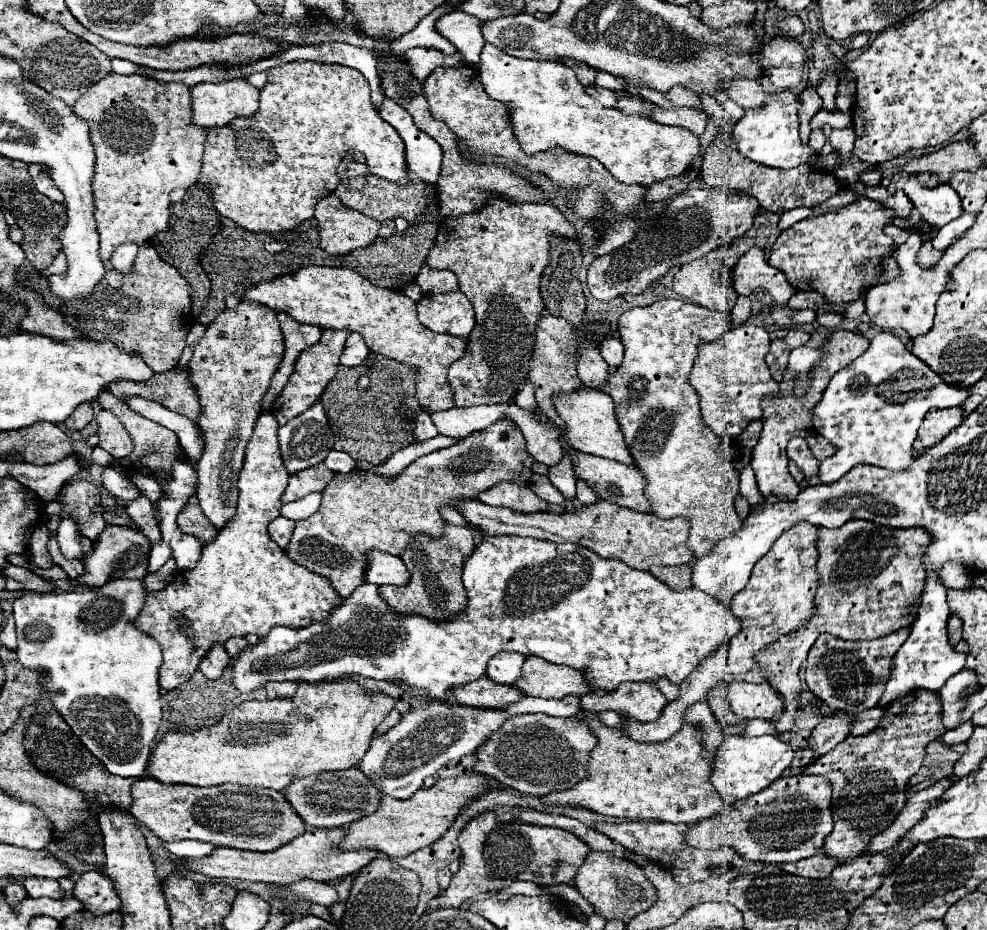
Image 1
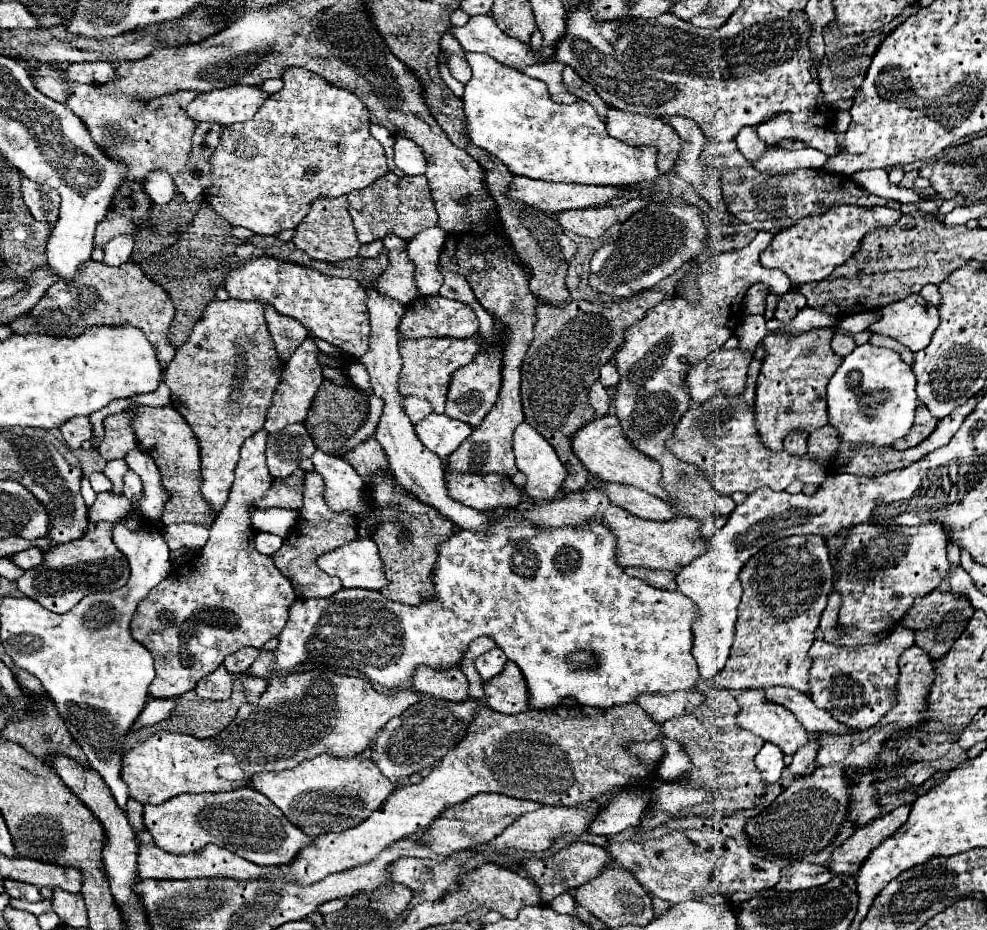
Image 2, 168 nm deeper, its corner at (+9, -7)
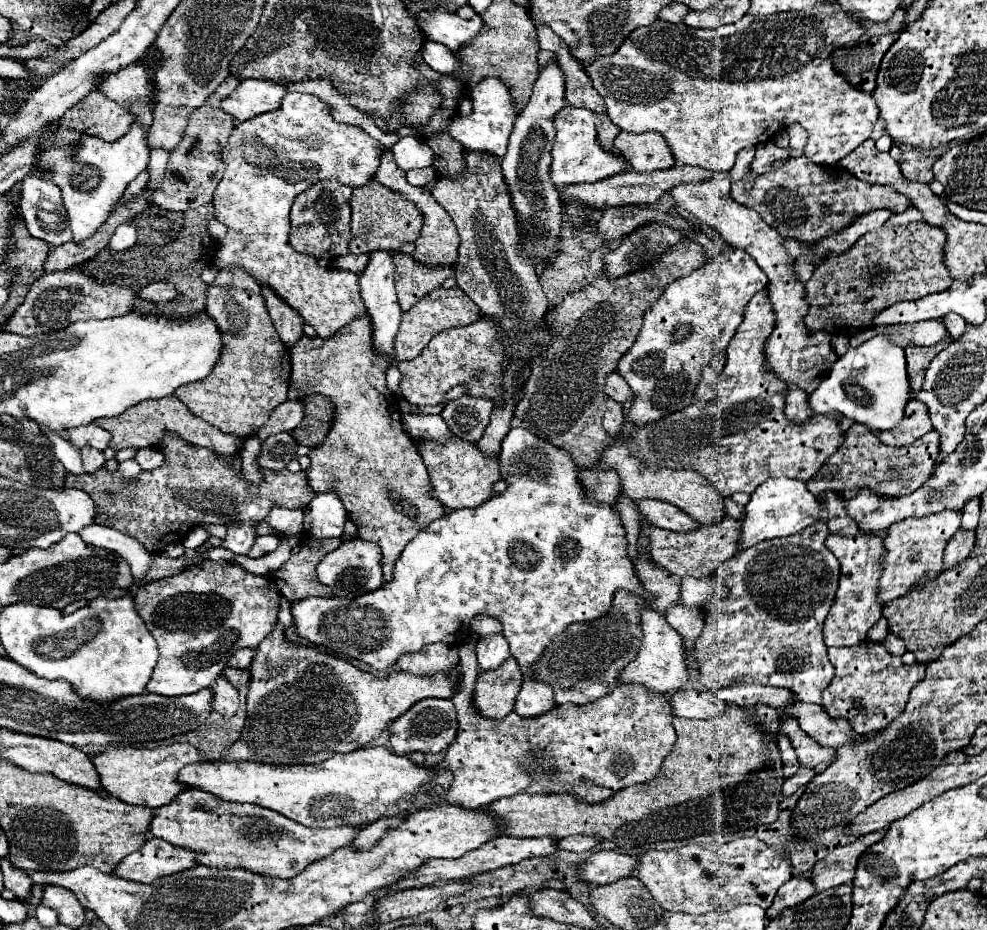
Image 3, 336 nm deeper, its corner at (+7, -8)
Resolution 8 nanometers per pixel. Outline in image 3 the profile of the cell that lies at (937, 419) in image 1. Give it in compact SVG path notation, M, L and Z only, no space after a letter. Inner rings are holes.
M911 399L905 407L905 419L891 431L883 431L877 433L877 437L881 439L881 443L885 445L893 445L893 447L905 447L905 445L913 445L919 437L923 437L925 433L929 433L933 429L927 407L917 401Z

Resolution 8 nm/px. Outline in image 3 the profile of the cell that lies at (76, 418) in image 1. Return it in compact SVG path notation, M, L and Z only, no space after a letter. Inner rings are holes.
M95 423L77 427L77 429L69 429L69 431L67 431L67 437L69 437L69 443L75 445L77 449L95 447L95 449L103 451L103 449L107 449L107 445L109 445L109 441L111 441L109 431L97 427Z

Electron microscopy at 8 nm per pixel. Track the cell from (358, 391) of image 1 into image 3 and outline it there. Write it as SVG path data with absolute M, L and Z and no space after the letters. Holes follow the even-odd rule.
M309 395L305 399L305 417L303 423L293 429L293 437L301 445L319 447L325 441L329 429L333 427L335 407L333 401L325 395Z

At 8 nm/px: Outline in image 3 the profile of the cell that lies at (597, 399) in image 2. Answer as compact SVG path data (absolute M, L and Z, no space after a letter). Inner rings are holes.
M607 397L607 401L605 401L605 417L603 417L605 431L611 437L617 437L621 433L621 429L623 429L623 421L625 421L625 417L623 417L621 403L617 403L617 401Z

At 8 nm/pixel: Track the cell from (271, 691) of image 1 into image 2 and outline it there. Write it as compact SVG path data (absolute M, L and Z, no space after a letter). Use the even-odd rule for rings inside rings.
M235 674L239 680L241 680L241 684L243 684L243 688L245 688L245 696L247 696L247 702L257 702L257 698L259 698L259 694L263 694L263 690L265 690L265 678L257 678L257 676L249 676L249 674Z

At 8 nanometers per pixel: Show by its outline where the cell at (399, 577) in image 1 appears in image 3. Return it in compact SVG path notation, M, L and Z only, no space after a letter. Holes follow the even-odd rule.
M345 539L335 551L327 553L319 565L317 565L319 581L329 585L333 589L333 595L355 599L357 595L365 595L369 591L375 591L383 585L383 573L381 573L381 549L363 539Z

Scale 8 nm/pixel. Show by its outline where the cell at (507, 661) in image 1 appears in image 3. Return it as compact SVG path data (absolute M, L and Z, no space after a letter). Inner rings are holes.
M487 635L477 643L477 659L481 671L493 671L501 667L509 657L509 645L503 635Z

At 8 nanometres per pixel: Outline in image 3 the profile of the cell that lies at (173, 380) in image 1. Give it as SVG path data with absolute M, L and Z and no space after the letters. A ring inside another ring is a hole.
M165 435L157 447L163 451L165 463L159 469L143 471L135 483L127 483L119 471L107 473L105 469L65 475L67 487L83 489L91 495L97 505L97 523L137 537L145 547L149 547L149 551L163 553L169 543L183 541L195 525L261 521L273 507L305 509L315 497L315 493L309 493L303 471L291 473L285 469L273 473L263 469L265 481L261 485L251 485L233 471L233 465L229 467L223 463L213 451L193 447L193 443L177 439L177 435Z

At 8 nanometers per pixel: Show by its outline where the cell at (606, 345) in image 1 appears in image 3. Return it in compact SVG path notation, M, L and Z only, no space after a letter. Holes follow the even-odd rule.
M613 371L613 373L607 375L603 387L605 387L605 395L611 397L611 399L615 399L615 401L619 401L619 403L633 399L633 391L629 389L629 385L625 383L625 379L617 371Z

